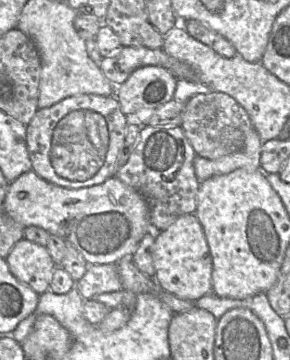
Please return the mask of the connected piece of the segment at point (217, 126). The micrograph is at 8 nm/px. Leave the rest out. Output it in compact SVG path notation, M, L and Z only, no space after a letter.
M213 90L208 93L193 95L185 101L180 126L195 154L210 160L240 151L244 147L245 137L250 129L253 128L248 113L234 98L225 93Z

